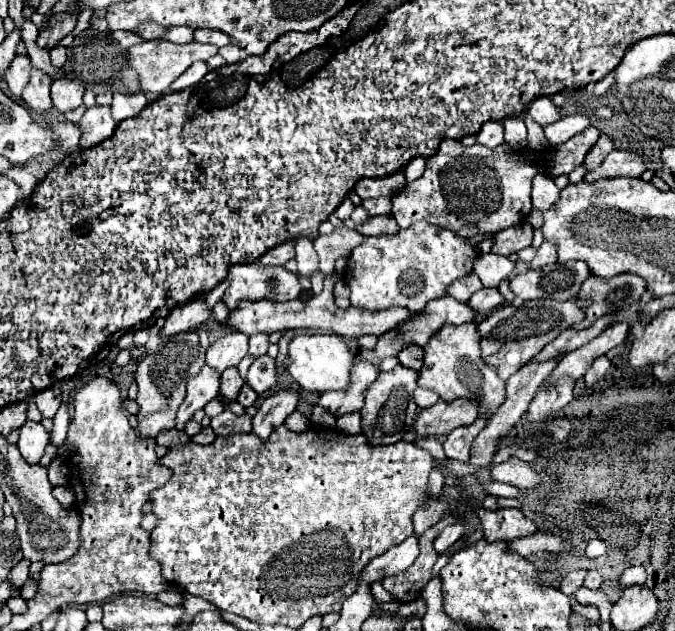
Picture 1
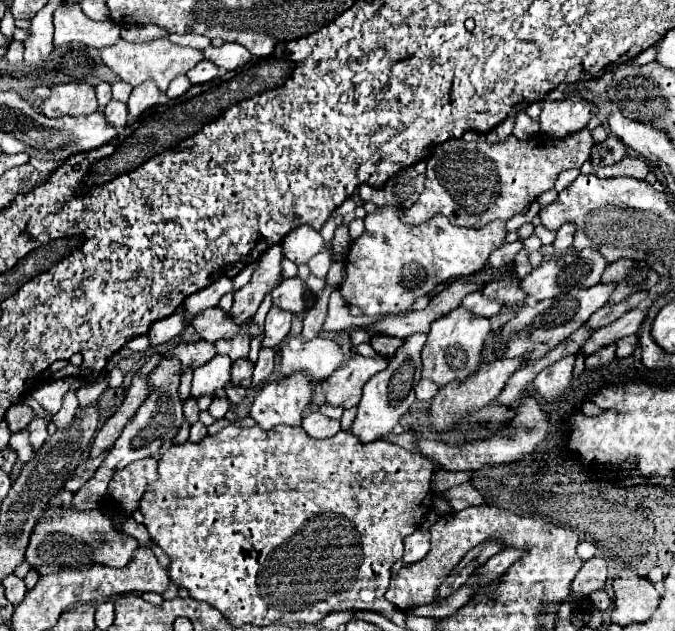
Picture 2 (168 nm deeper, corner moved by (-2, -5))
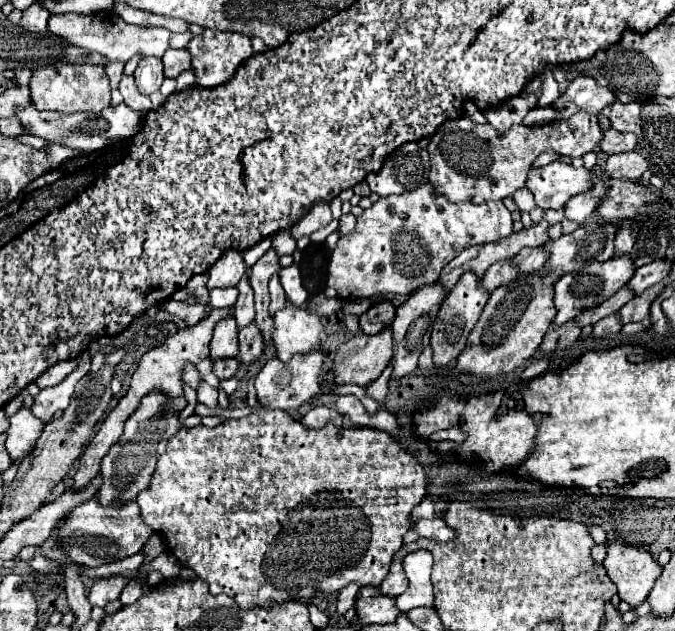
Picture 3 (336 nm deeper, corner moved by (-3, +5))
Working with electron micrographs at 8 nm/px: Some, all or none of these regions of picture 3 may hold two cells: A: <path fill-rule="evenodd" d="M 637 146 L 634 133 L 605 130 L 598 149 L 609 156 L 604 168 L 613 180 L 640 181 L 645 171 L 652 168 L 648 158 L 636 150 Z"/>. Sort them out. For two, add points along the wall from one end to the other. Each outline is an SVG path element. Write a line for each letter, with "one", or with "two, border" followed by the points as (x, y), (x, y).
A: two, border (635, 150), (621, 152), (608, 155)

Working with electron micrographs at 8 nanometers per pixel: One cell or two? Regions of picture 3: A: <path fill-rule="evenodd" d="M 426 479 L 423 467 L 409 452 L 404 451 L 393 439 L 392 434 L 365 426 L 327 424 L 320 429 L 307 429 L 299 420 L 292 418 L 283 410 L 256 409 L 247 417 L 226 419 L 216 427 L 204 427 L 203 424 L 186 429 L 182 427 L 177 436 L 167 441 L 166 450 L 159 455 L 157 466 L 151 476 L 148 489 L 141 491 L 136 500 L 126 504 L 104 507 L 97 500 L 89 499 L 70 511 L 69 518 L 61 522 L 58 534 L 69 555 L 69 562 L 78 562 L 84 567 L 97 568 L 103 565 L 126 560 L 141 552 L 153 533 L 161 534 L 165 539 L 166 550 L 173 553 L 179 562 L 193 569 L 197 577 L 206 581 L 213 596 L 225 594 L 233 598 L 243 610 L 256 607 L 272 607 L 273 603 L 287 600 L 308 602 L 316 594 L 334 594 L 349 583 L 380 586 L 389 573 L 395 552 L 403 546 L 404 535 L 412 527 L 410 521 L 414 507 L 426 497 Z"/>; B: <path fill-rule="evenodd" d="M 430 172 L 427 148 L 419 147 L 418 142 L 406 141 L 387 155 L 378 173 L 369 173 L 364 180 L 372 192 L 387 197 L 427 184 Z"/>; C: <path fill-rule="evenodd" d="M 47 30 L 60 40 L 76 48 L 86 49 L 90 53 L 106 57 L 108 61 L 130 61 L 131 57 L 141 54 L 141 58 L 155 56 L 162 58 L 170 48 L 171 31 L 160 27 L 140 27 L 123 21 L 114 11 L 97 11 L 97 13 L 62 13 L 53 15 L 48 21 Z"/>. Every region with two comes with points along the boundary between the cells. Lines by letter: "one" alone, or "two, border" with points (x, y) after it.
A: two, border (136, 500), (135, 502), (139, 507), (139, 515), (142, 520), (156, 531)
B: one
C: one

